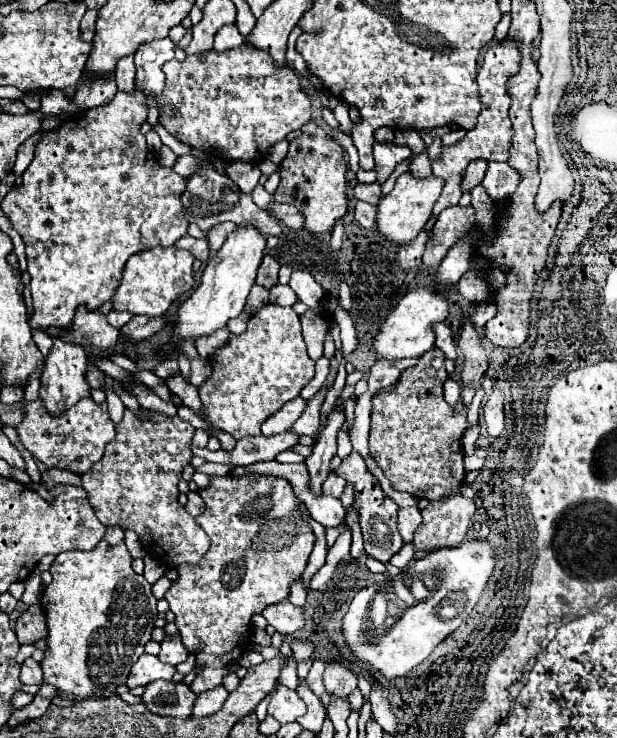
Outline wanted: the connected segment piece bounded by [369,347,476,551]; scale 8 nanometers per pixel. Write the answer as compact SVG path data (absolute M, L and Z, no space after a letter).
M437 347L421 355L417 367L401 373L391 393L381 393L373 399L371 413L371 457L379 463L393 489L429 501L421 511L423 521L413 539L413 545L421 551L463 543L476 512L474 500L459 493L465 479L461 435L467 429L469 407L459 401L449 405L443 399L443 383L449 377L443 361L445 355Z

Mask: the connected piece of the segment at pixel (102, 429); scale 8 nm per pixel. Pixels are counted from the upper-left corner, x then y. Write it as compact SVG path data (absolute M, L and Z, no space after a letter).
M91 397L81 399L75 407L65 411L59 417L47 413L41 399L35 399L25 405L25 417L19 425L15 425L23 447L49 469L65 469L75 475L83 475L103 457L105 445L115 437L115 425L109 419L107 403L97 405Z

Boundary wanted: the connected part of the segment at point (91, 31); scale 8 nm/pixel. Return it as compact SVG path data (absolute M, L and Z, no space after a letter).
M89 9L87 15L83 17L81 21L81 35L83 35L83 41L91 43L93 37L95 37L95 21L97 21L97 9Z

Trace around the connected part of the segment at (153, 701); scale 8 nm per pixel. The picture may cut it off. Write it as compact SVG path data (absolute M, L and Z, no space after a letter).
M155 681L145 687L143 703L149 711L167 717L191 717L197 695L185 683Z

